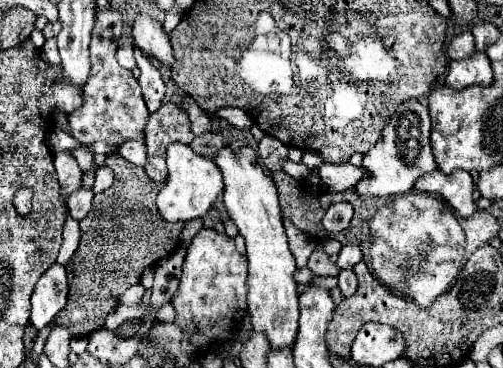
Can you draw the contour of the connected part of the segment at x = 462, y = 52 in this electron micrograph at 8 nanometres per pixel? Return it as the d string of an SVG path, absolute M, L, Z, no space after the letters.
M470 29L464 31L462 35L454 37L452 43L450 43L450 47L448 47L450 59L466 59L466 57L470 57L474 51L476 51L476 49L474 49L474 35L472 35Z

